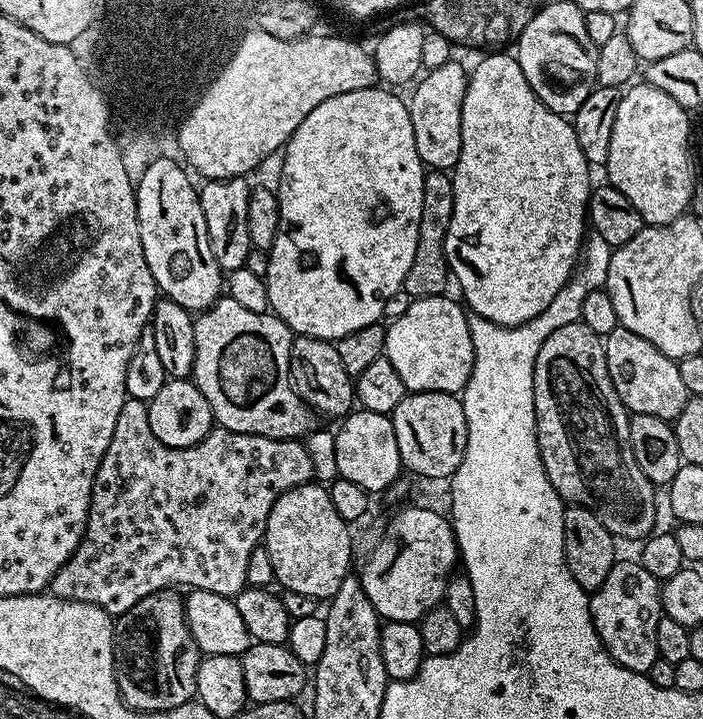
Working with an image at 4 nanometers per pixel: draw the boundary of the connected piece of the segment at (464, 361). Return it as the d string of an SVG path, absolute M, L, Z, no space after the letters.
M445 294L413 299L409 303L412 305L392 325L387 325L384 355L390 366L398 370L398 378L402 378L408 392L460 394L470 378L474 366L474 342L468 325L469 313L450 297Z

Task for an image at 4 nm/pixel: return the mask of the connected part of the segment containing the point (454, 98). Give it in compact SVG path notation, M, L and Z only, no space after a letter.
M453 62L427 69L411 89L412 100L409 99L407 105L414 126L414 142L418 146L420 161L429 169L452 170L456 167L462 150L462 102L466 98L468 78L466 68L464 72L459 62Z

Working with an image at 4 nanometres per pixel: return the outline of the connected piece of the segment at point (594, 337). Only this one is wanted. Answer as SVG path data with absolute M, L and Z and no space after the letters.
M577 322L558 326L558 330L554 330L554 334L550 334L550 338L546 338L546 342L542 342L542 350L538 350L538 358L534 362L534 410L536 411L536 437L540 447L540 457L546 474L560 499L568 504L581 504L583 508L590 510L596 515L598 522L602 522L602 526L606 526L606 530L610 530L613 538L619 538L621 541L624 539L640 542L653 535L654 529L657 527L657 525L655 526L657 489L646 478L646 474L642 474L642 470L634 458L634 450L630 446L630 426L628 425L630 413L625 408L622 398L618 398L618 390L614 390L614 382L610 378L610 370L606 366L604 341L586 324Z

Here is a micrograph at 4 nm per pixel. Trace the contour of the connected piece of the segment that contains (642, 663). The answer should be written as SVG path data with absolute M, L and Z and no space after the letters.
M619 559L606 576L606 581L589 597L589 608L595 630L612 660L635 673L647 675L650 667L659 660L655 633L663 616L660 596L661 583L638 560Z

